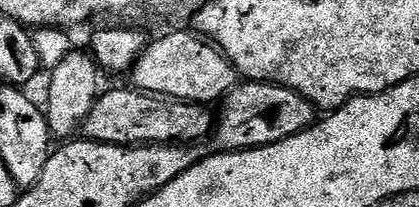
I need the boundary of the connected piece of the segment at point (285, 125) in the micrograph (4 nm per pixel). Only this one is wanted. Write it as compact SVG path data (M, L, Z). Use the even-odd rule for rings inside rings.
M254 81L240 82L221 100L217 110L220 152L247 151L251 147L280 143L301 133L317 119L315 104L310 103L301 93L279 87L276 83Z

